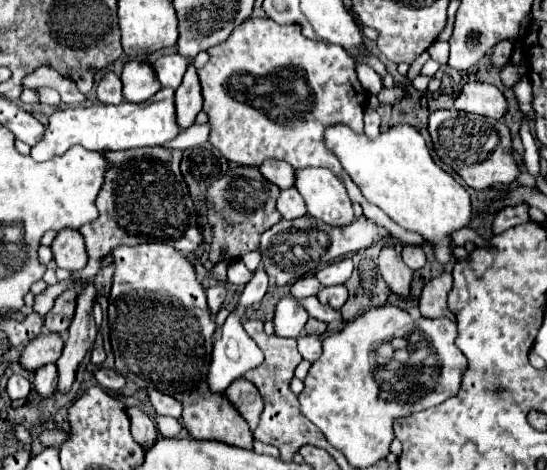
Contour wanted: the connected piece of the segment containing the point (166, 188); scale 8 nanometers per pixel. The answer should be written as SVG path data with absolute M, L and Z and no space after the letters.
M162 146L154 148L138 148L138 150L122 150L122 152L106 152L112 162L106 172L106 182L96 200L98 218L92 224L84 224L80 228L86 240L88 264L82 270L72 272L70 278L48 286L42 294L34 298L34 312L42 318L52 308L54 300L70 286L78 282L94 280L100 270L102 258L110 254L114 246L120 244L142 244L142 242L166 242L182 252L192 252L202 244L202 234L196 224L194 202L188 196L184 178L180 174L180 158L182 152L166 150Z

